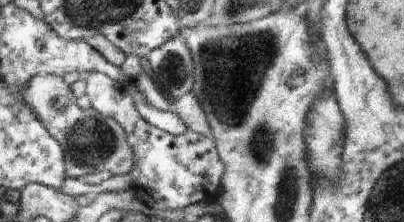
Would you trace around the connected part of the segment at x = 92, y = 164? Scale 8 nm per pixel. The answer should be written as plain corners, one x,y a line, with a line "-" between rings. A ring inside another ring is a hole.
36,75
33,76
32,79
29,80
29,83
26,84
25,88
25,94
23,96
23,99
25,100
25,103
35,112
35,115
38,117
38,120
44,125
44,128
50,133
50,136
53,136
62,147
63,155
65,158
65,167
68,177
76,177
76,178
82,178
82,176
88,176
88,174
92,173
98,173
98,172
104,172
104,170
108,170
108,172
112,172
113,175
119,175
119,174
126,174
130,172
130,169
133,167
134,161
133,161
133,150
130,148
130,145
128,144
124,129
122,126
118,124
117,120
111,119
107,116
102,116
98,111
95,111
92,107
83,110
78,106
76,103
77,98
74,96
74,93
71,91
71,86
67,85
64,79
61,76
58,75

